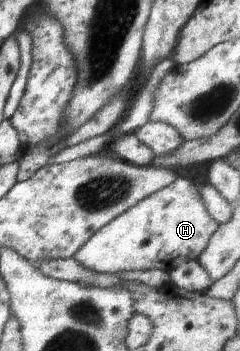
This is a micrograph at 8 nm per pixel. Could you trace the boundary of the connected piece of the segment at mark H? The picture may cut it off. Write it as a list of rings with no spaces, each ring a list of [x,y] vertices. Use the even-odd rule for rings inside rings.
[[[177,177],[175,182],[165,188],[154,192],[123,214],[114,218],[109,224],[102,226],[85,244],[72,256],[81,266],[96,273],[129,272],[129,270],[159,270],[171,271],[178,264],[197,261],[199,254],[209,244],[211,236],[217,230],[218,222],[211,218],[205,208],[205,202],[199,194],[199,188],[191,180]]]

